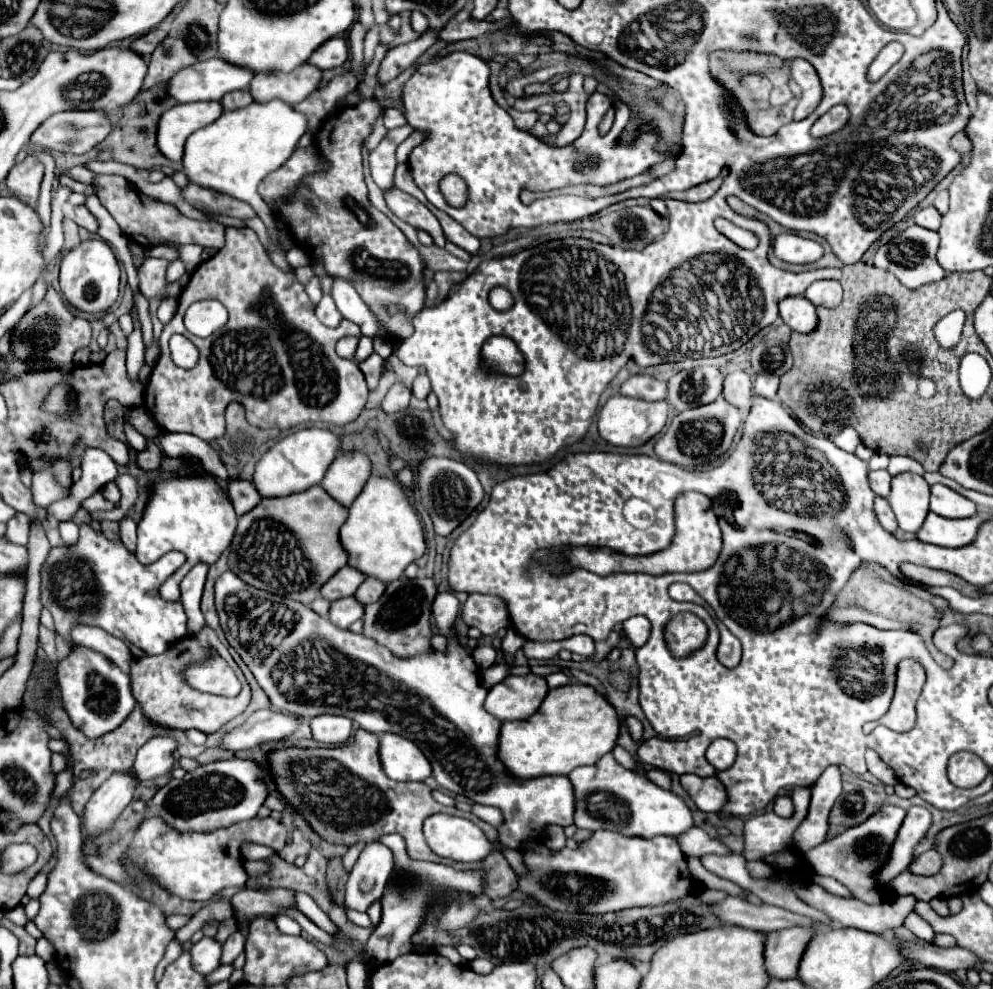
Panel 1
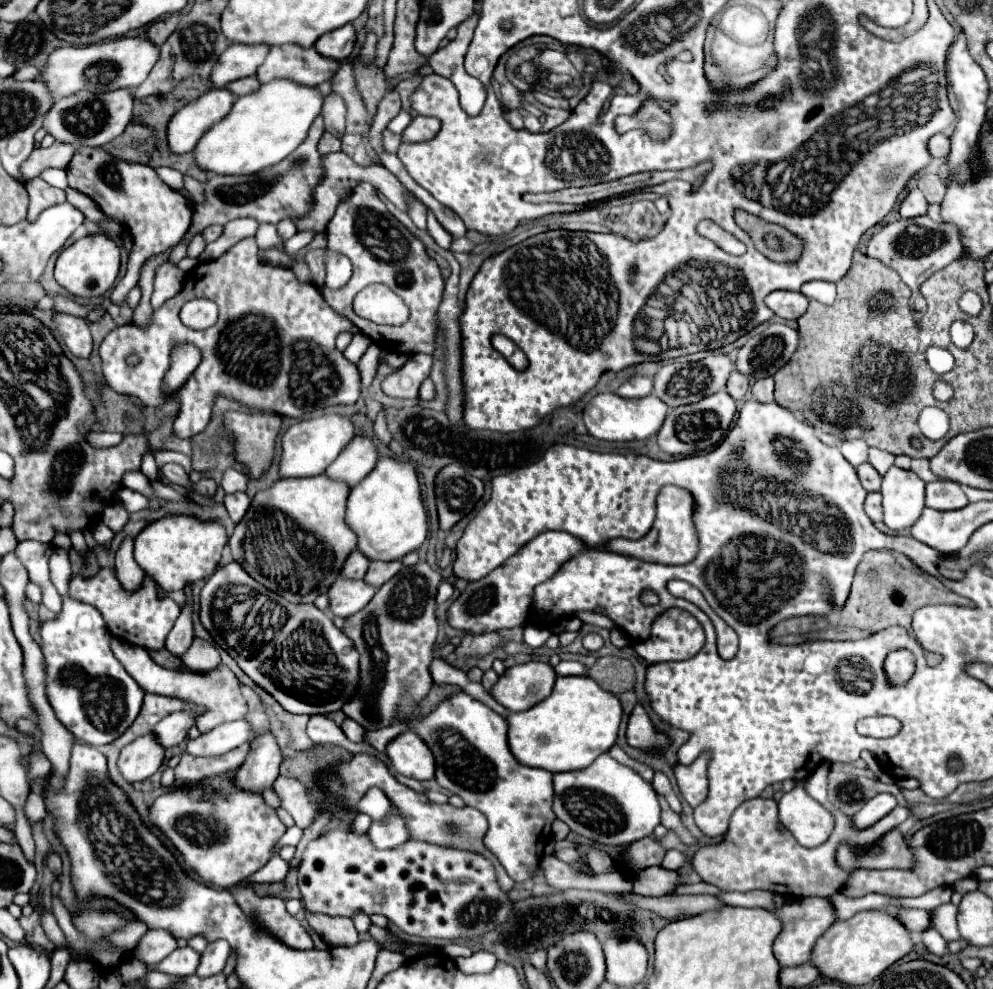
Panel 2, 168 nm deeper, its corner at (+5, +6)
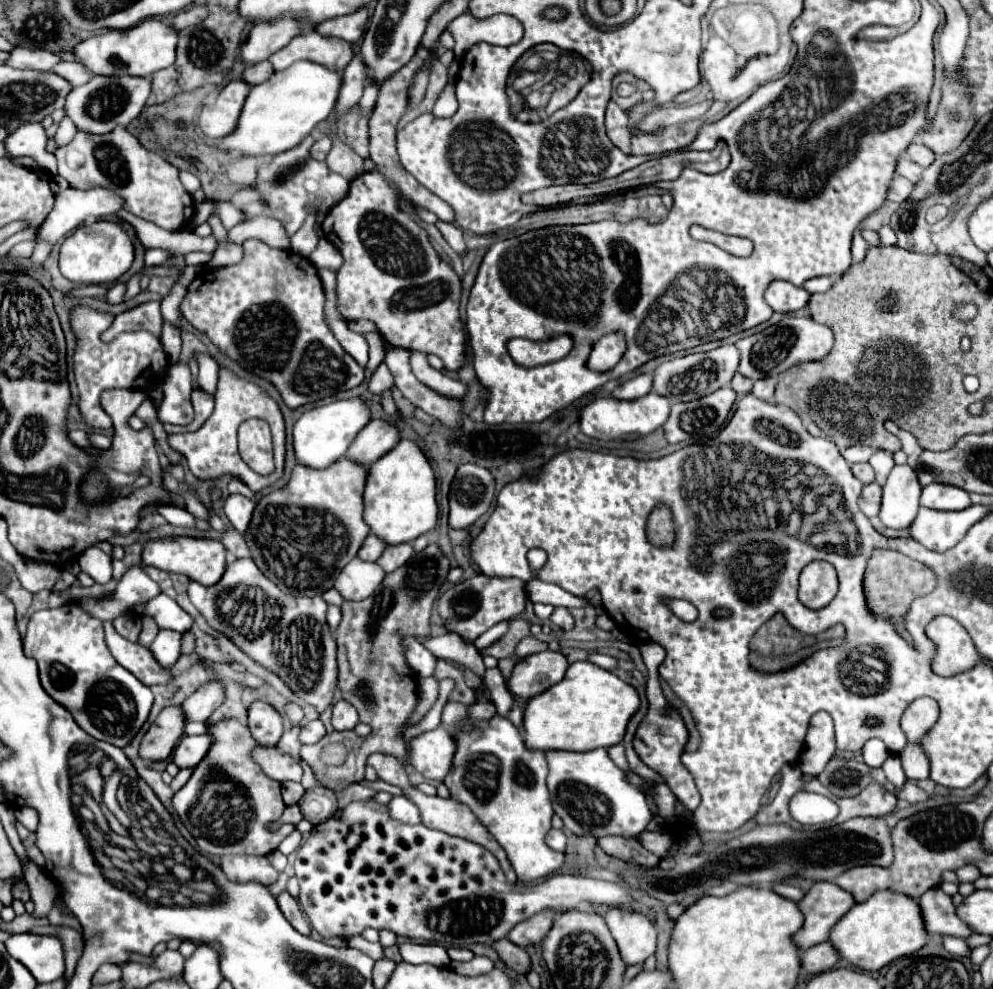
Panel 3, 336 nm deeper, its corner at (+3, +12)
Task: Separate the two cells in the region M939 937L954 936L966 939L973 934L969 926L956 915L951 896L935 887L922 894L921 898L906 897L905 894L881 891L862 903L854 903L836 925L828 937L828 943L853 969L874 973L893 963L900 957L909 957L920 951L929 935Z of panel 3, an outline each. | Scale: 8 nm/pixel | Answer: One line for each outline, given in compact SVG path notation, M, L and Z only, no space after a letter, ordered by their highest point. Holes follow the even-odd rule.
M940 887L926 891L918 898L917 903L928 935L966 939L973 934L969 926L956 915L956 907L951 896L944 894Z
M881 891L862 903L854 903L828 937L828 943L853 969L874 973L900 957L909 957L920 951L929 938L917 900L905 894Z

